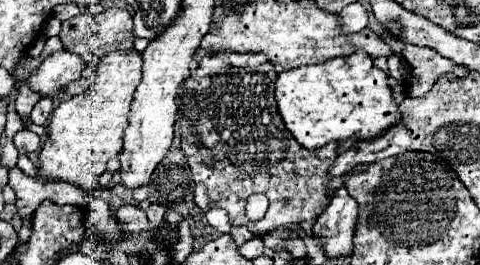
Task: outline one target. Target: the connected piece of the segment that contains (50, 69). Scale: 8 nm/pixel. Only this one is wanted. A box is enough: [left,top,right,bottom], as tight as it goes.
[27,50,85,98]

